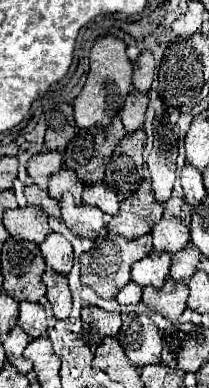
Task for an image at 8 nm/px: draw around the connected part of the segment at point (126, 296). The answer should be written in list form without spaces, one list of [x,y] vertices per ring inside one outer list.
[[[128,283],[128,287],[124,287],[116,299],[118,303],[124,307],[124,305],[138,305],[140,303],[140,295],[142,295],[142,289],[136,287],[136,283]]]

